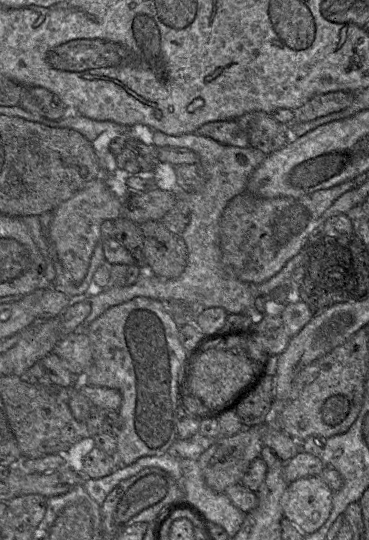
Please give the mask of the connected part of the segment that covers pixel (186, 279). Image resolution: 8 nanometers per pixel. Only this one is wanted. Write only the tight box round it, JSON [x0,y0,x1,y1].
[79,131,303,331]

